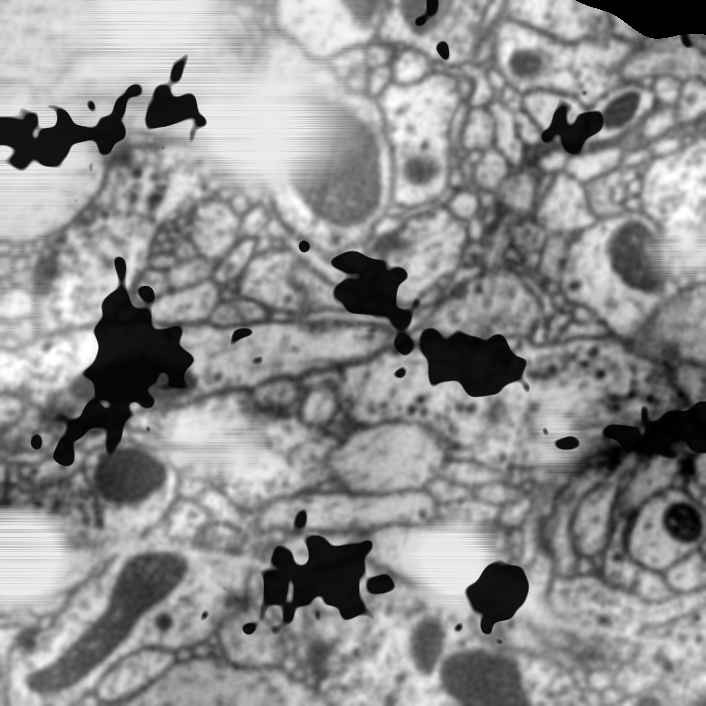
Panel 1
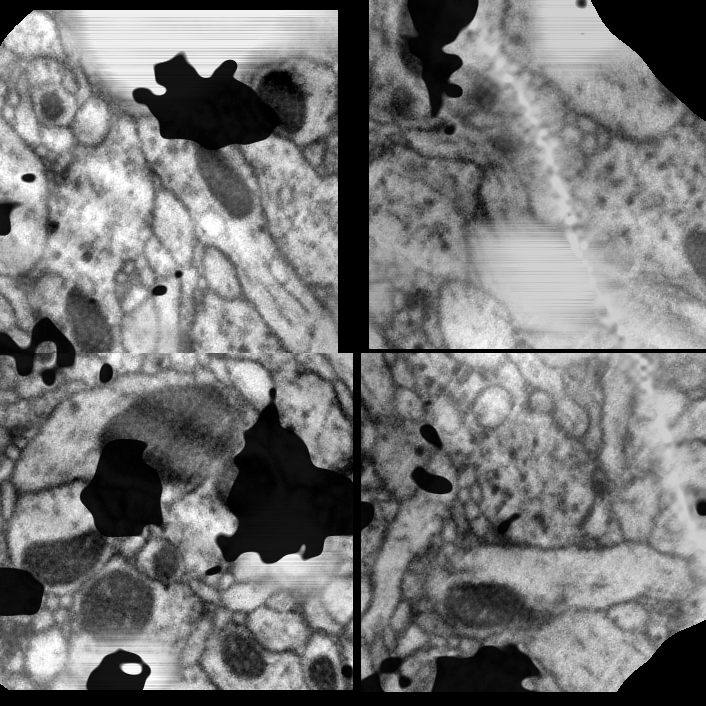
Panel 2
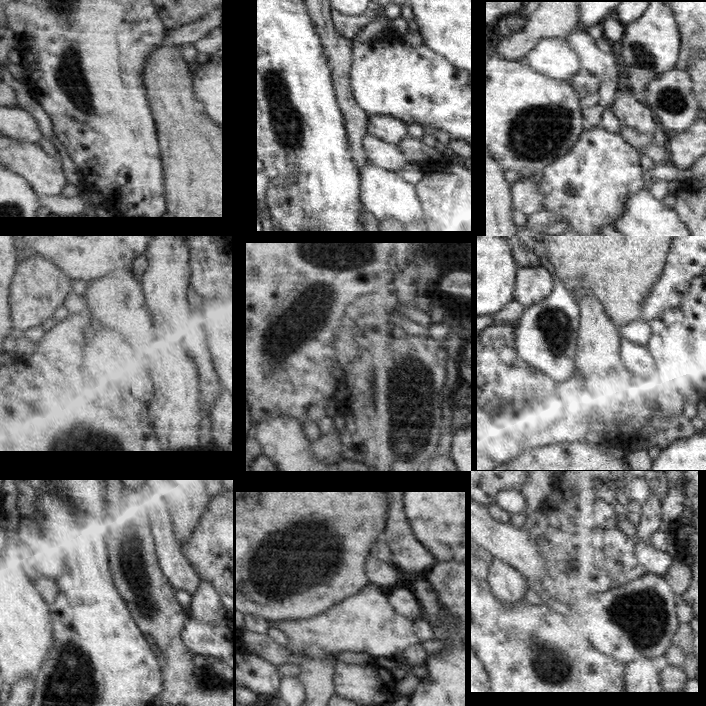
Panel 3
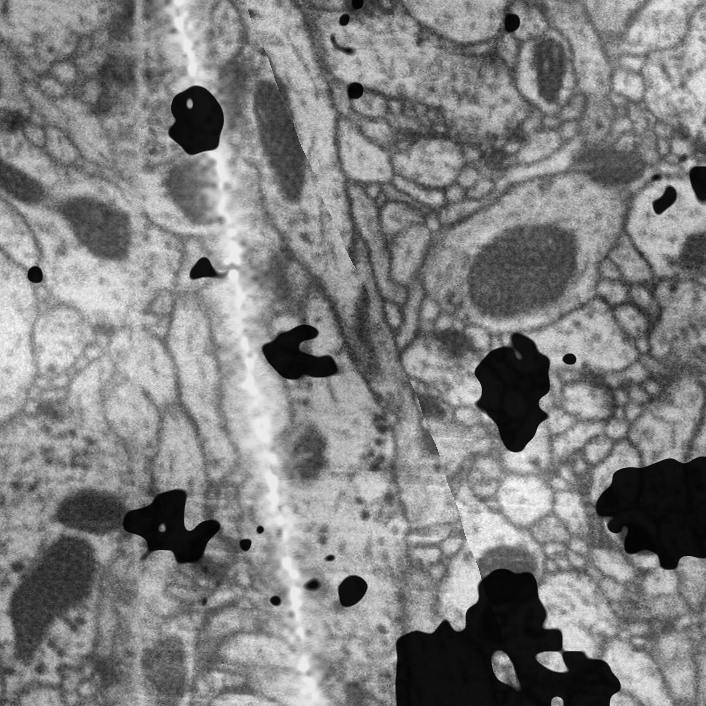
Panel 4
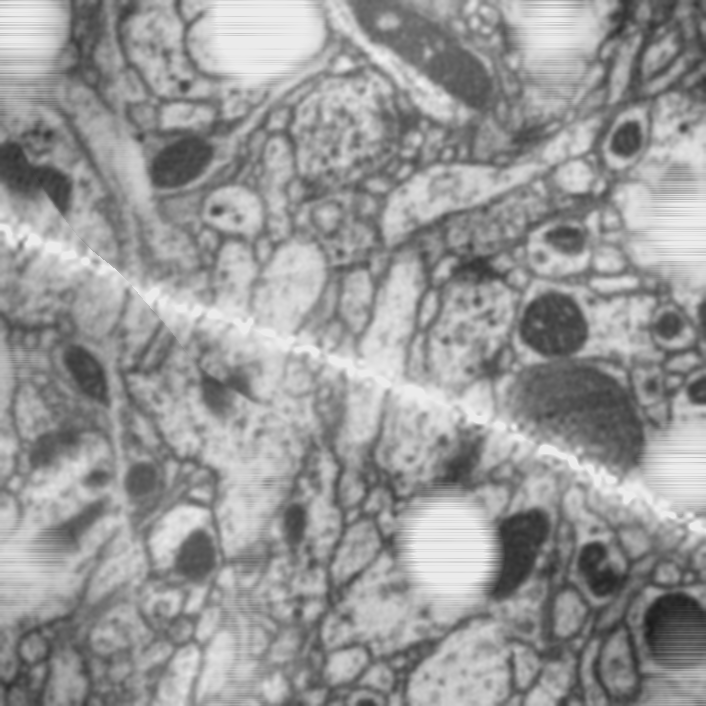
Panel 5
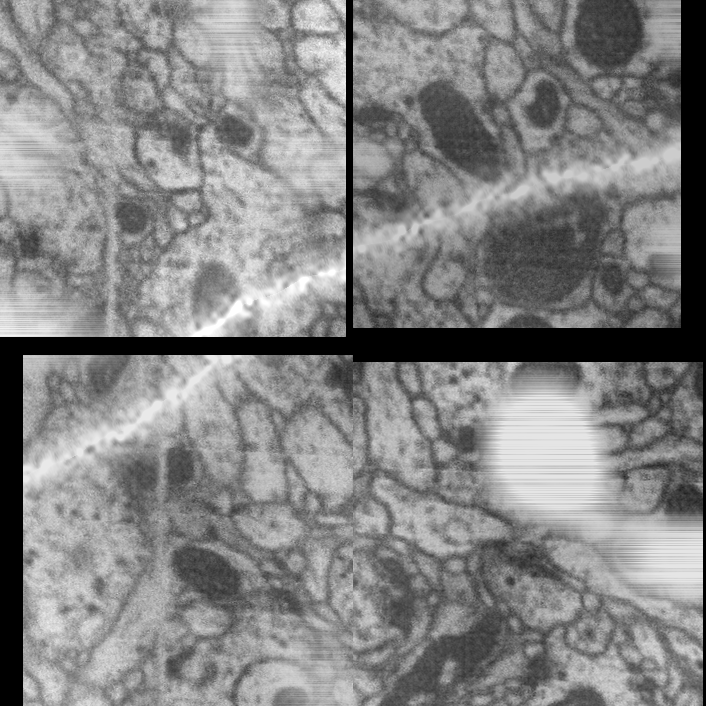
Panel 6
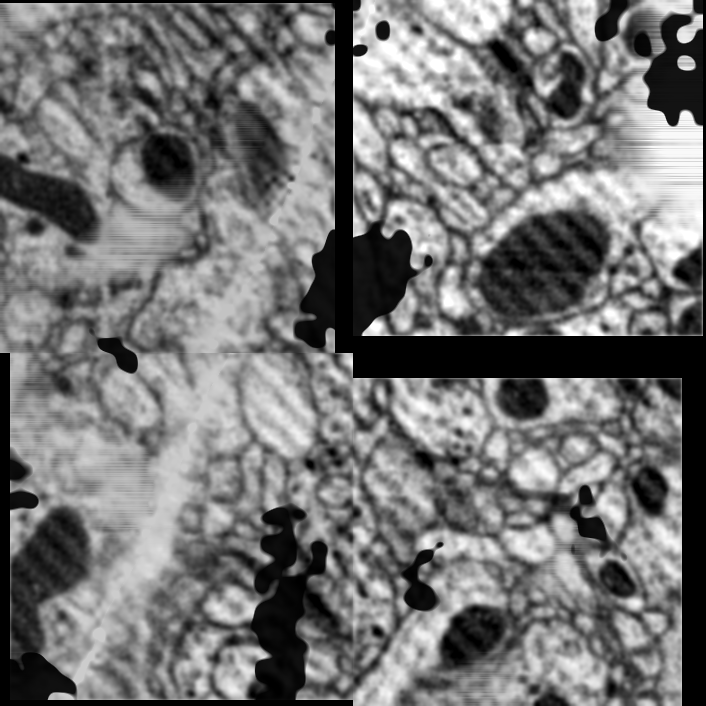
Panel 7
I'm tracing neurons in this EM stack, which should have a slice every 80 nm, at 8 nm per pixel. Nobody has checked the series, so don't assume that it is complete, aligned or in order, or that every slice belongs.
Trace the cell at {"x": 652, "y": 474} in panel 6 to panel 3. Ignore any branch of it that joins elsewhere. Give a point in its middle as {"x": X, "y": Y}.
{"x": 653, "y": 45}

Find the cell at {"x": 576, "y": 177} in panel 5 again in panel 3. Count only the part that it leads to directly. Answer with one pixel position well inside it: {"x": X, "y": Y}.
{"x": 556, "y": 58}

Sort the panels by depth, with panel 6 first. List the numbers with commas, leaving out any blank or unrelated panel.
6, 5, 2, 7, 1, 4, 3

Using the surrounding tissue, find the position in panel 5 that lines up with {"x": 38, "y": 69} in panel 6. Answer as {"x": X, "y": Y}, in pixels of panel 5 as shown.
{"x": 64, "y": 638}

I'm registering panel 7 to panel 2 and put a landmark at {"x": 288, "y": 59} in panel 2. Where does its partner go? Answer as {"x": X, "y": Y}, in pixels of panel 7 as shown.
{"x": 134, "y": 141}

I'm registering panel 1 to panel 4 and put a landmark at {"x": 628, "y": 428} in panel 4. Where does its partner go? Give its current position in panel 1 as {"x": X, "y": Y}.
{"x": 513, "y": 94}

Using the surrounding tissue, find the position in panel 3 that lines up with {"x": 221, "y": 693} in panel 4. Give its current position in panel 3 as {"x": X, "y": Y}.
{"x": 464, "y": 430}

